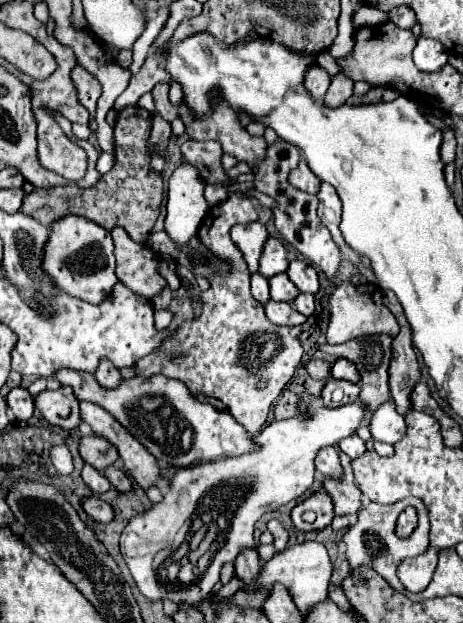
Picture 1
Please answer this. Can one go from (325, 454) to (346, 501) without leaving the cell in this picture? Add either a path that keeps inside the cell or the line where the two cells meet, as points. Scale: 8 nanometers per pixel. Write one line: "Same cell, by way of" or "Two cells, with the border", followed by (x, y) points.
Two cells, with the border (325, 480), (333, 479), (335, 482), (340, 482), (343, 479), (344, 472), (343, 467), (340, 463), (339, 450)

